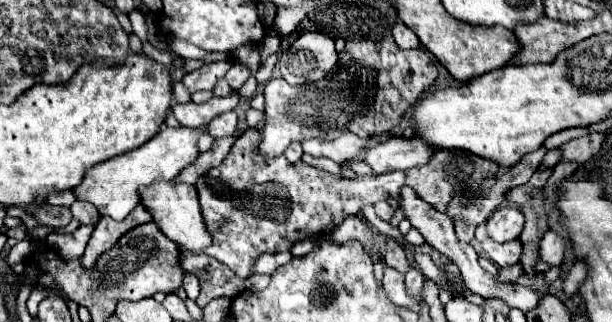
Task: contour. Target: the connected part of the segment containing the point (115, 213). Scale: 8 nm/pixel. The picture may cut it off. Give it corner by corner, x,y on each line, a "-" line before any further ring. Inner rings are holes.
163,124
161,130
157,132
157,136
153,136
143,146
95,164
87,172
85,180
75,188
77,200
91,202
103,216
123,220
139,204
139,188
141,186
151,186
157,180
169,182
183,168
187,168
189,164
193,164
197,160
197,156
199,156
197,142
205,132
207,132
207,126
201,126
201,128
187,128
187,126
169,128

